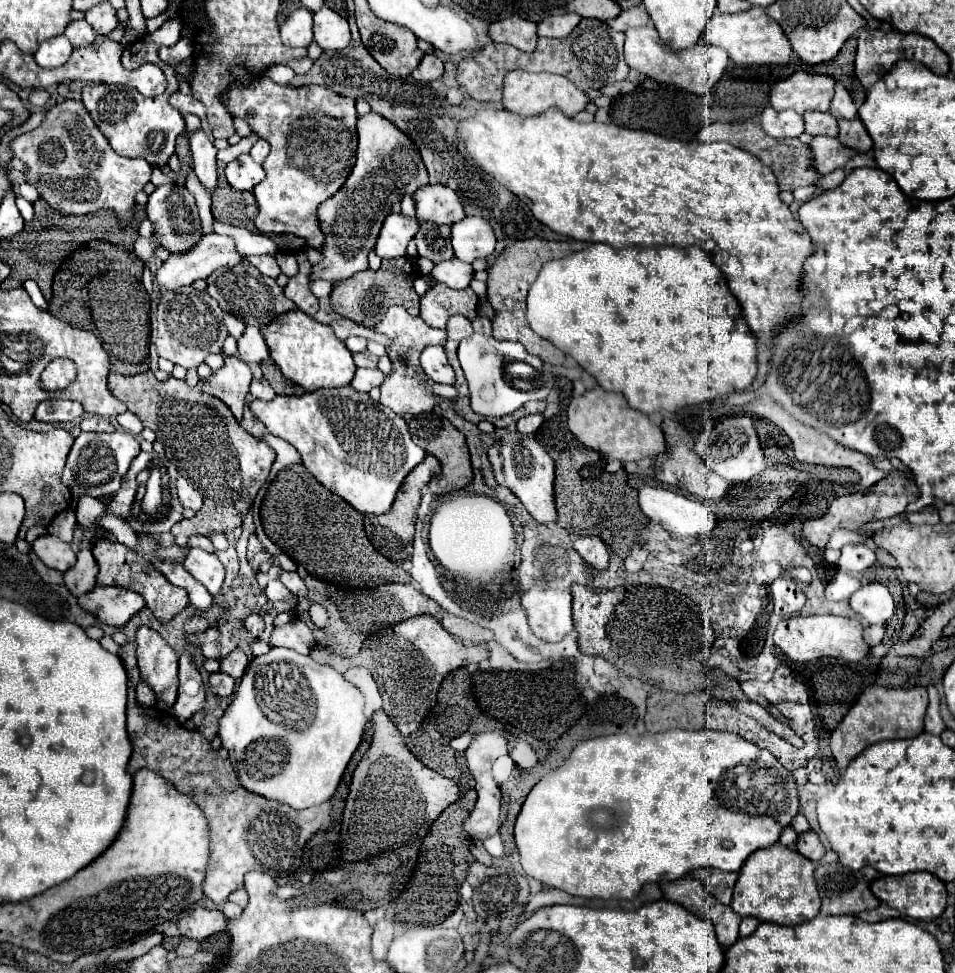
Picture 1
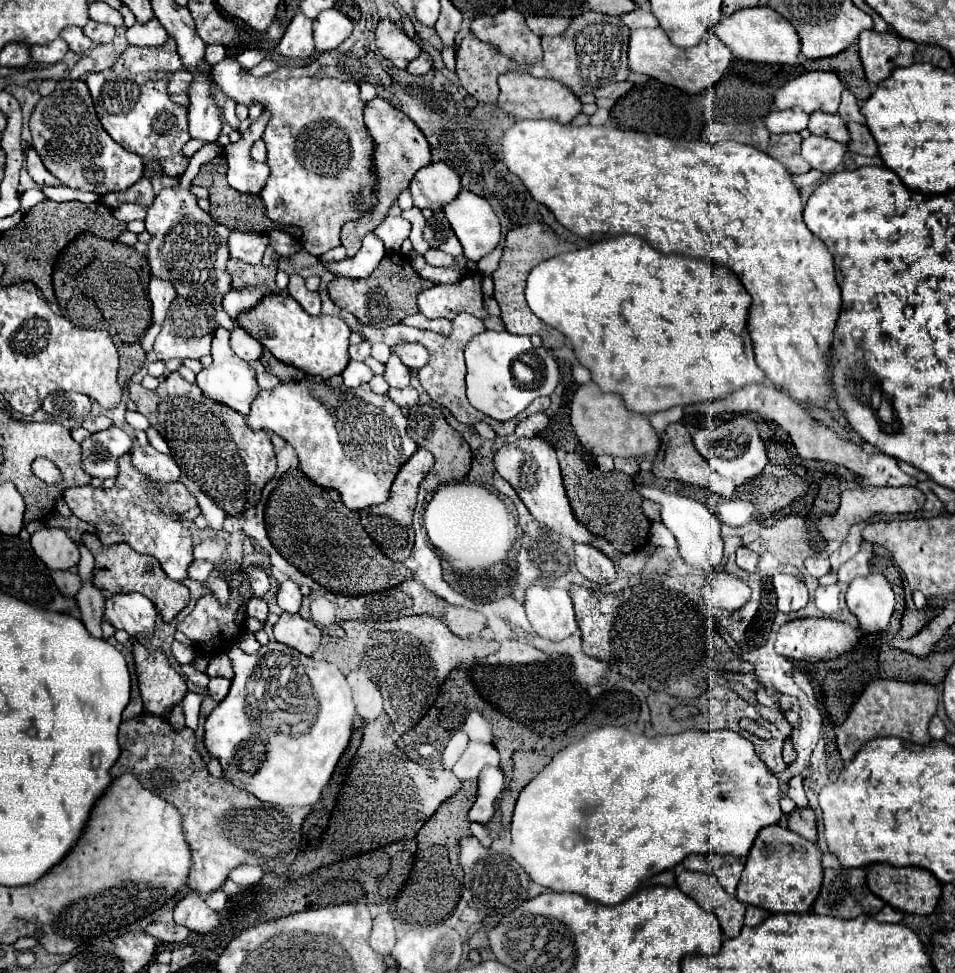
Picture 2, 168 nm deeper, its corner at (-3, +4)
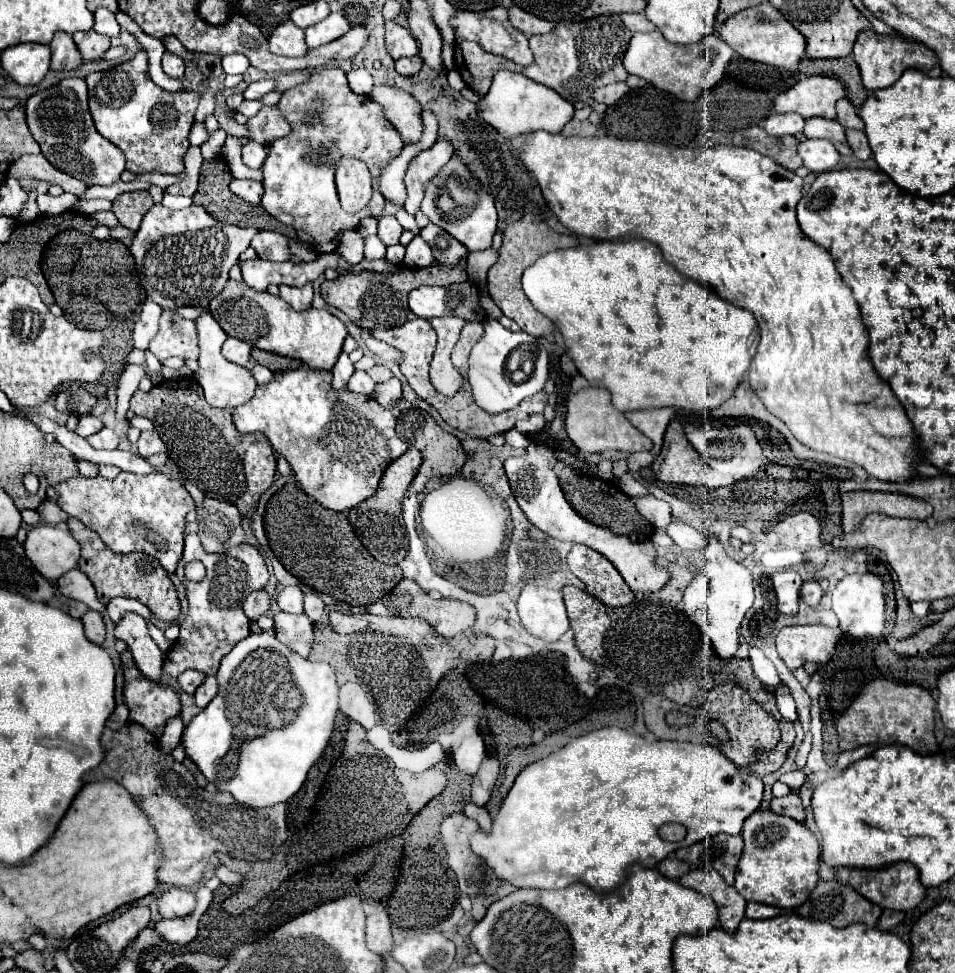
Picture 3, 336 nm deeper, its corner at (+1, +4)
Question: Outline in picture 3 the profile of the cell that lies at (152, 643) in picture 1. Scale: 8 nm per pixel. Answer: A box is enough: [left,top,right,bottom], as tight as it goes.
[121,650,181,740]

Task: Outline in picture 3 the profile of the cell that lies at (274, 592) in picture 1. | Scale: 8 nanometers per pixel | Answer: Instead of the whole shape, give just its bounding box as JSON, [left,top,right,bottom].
[277,586,303,614]

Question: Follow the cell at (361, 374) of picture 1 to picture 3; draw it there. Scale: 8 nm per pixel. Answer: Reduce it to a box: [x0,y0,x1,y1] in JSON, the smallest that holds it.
[331,352,355,390]

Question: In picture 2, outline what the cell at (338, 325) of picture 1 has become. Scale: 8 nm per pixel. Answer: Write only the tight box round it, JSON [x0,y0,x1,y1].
[361,312,549,436]

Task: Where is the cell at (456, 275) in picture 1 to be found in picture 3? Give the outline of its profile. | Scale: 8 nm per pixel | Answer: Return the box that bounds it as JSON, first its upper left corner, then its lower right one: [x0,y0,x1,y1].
[405,236,433,268]

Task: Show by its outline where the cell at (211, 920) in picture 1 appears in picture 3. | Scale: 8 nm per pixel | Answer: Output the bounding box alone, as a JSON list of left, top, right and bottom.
[157,888,195,918]

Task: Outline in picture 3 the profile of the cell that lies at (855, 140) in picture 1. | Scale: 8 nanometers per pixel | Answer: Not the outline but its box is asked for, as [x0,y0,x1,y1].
[847,130,871,160]

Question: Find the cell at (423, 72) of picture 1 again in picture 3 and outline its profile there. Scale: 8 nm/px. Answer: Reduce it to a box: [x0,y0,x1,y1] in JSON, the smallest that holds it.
[395,56,423,76]

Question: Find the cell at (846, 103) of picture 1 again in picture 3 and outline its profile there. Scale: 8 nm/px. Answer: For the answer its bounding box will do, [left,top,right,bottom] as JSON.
[837,98,863,130]

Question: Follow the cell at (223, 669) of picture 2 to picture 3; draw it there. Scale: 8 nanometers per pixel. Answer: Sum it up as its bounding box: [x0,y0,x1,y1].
[177,670,205,696]

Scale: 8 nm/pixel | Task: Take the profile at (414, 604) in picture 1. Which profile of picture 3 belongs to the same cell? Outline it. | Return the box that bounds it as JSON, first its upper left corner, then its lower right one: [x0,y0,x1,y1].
[367,578,475,638]

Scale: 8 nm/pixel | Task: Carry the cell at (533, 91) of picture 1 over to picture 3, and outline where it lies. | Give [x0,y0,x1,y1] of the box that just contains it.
[477,70,573,140]

